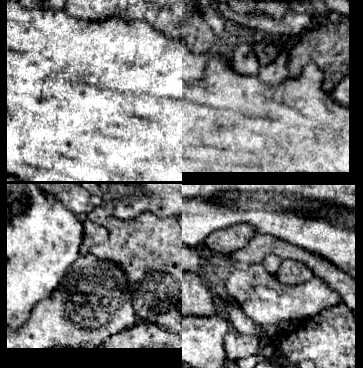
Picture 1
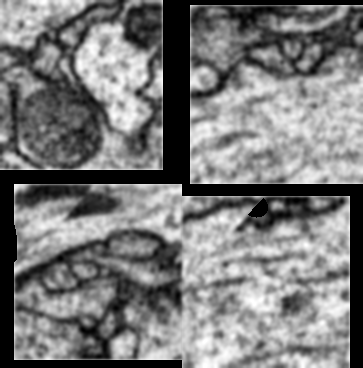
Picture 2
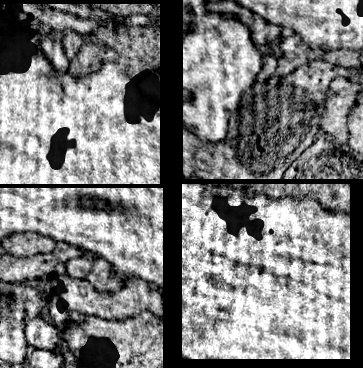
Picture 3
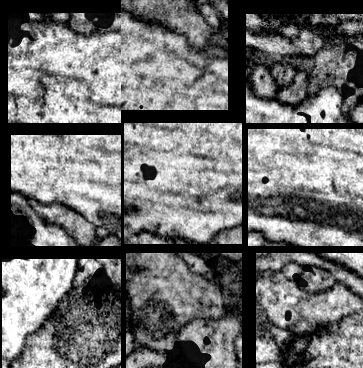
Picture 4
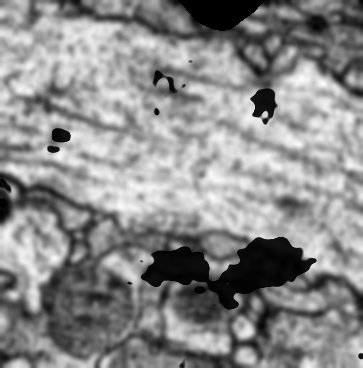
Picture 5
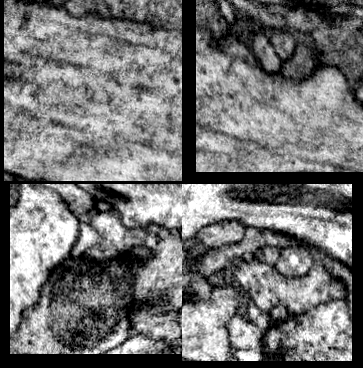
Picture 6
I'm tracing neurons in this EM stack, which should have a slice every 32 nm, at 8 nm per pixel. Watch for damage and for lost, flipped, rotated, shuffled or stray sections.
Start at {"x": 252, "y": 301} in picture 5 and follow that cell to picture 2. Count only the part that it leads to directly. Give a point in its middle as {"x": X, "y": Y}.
{"x": 107, "y": 328}

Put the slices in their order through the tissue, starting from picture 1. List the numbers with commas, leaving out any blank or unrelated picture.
1, 4, 6, 2, 3, 5

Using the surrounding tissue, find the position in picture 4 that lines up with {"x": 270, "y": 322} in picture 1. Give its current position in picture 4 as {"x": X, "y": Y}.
{"x": 292, "y": 329}

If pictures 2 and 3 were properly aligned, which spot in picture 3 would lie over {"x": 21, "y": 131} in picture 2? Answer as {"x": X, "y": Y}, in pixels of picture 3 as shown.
{"x": 311, "y": 124}

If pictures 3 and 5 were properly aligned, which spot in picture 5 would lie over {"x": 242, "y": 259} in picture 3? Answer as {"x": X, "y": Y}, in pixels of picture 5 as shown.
{"x": 75, "y": 84}

